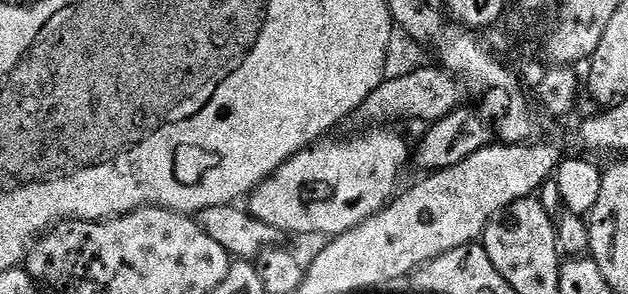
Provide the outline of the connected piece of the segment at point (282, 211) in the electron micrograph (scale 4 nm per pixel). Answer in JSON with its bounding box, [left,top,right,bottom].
[247,129,411,237]

